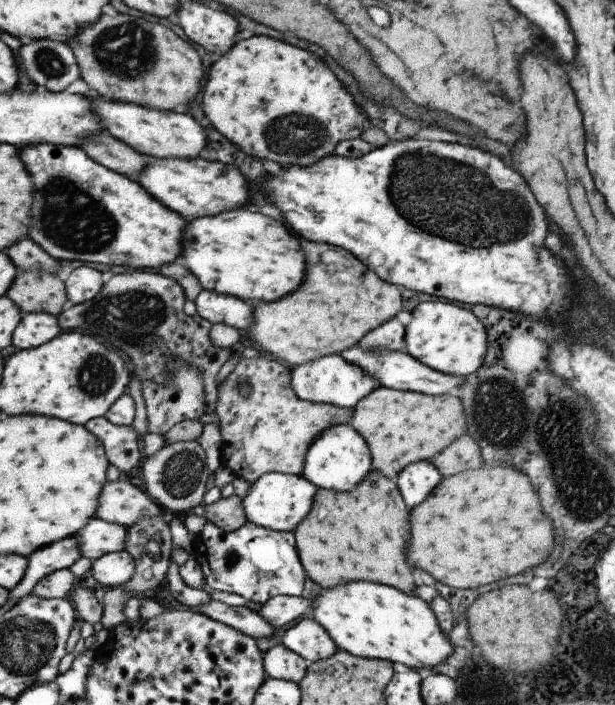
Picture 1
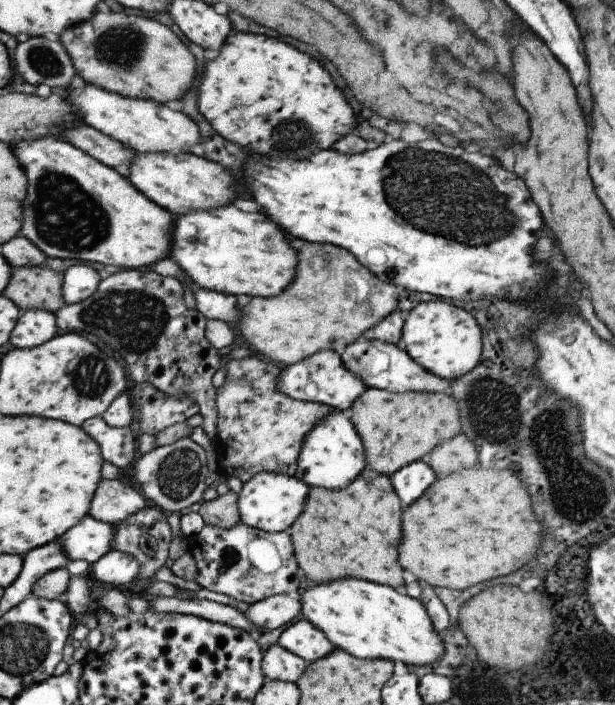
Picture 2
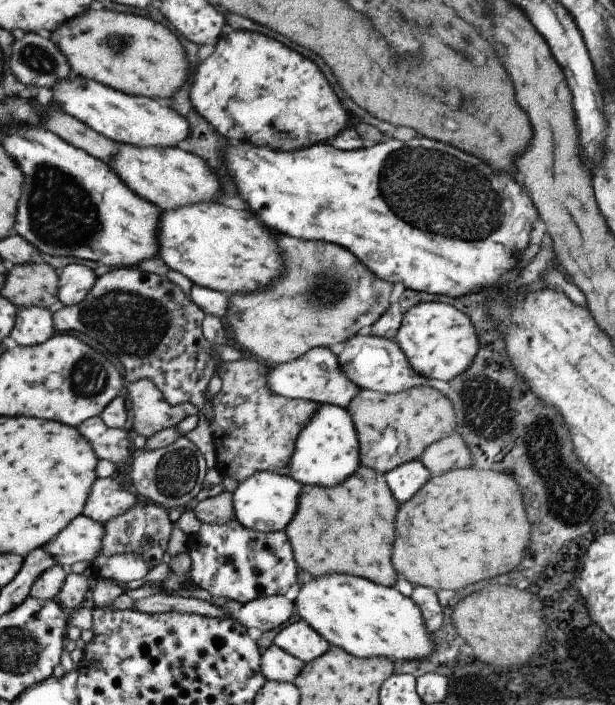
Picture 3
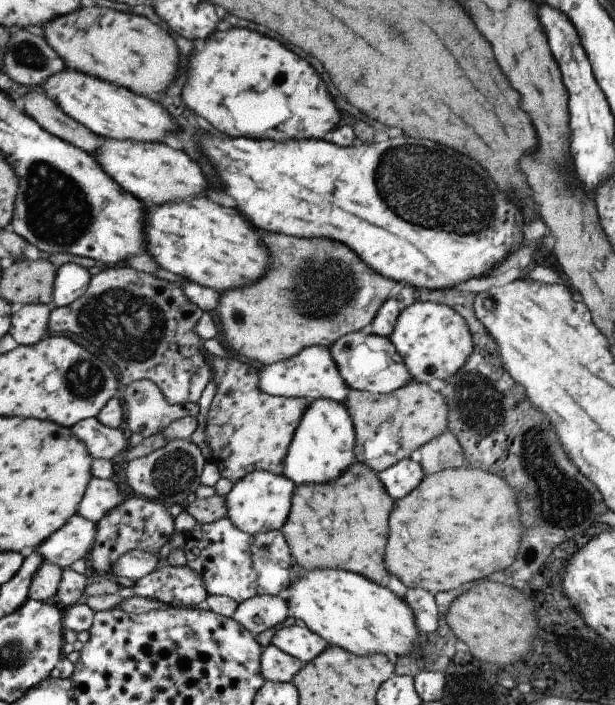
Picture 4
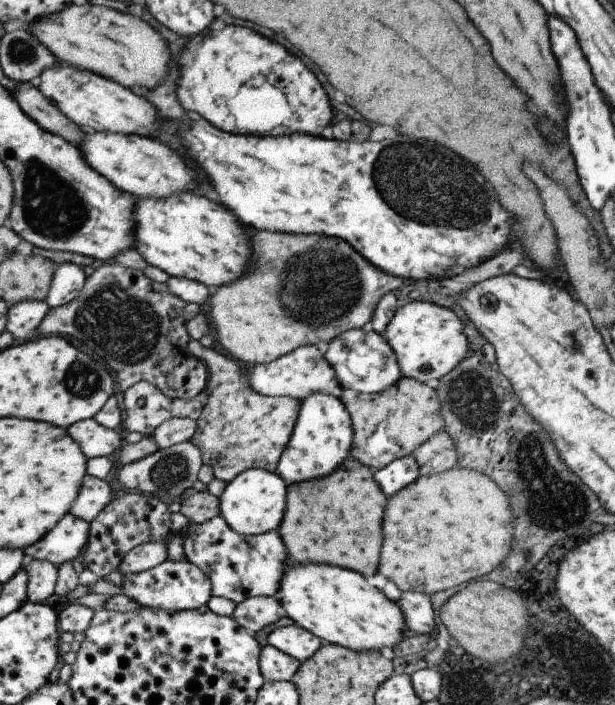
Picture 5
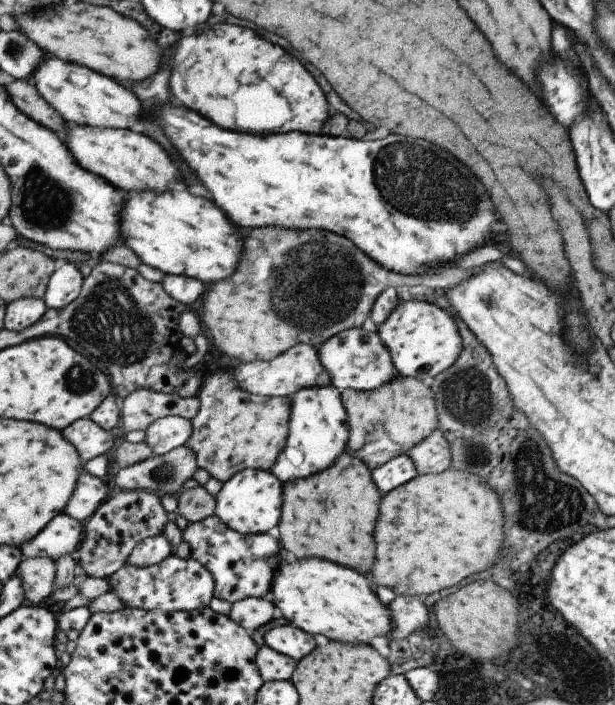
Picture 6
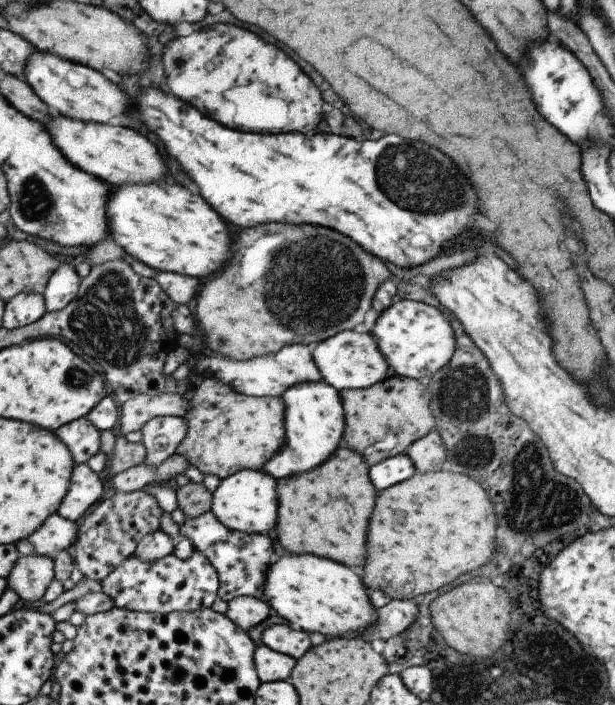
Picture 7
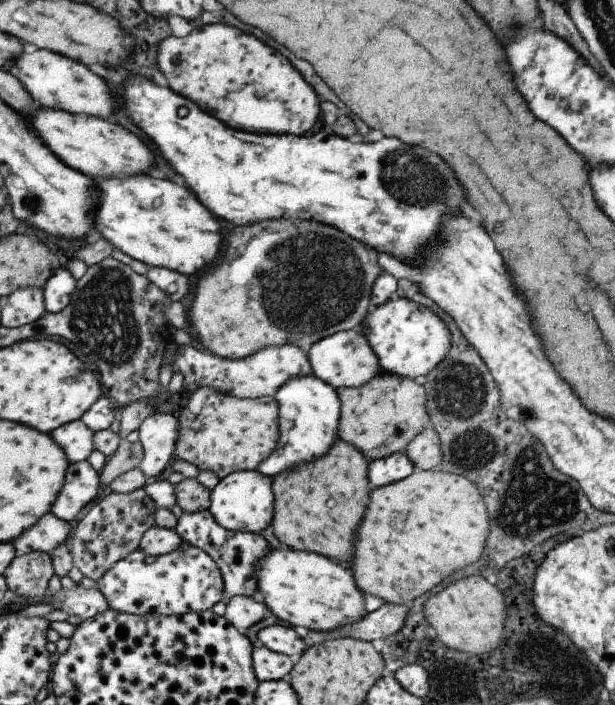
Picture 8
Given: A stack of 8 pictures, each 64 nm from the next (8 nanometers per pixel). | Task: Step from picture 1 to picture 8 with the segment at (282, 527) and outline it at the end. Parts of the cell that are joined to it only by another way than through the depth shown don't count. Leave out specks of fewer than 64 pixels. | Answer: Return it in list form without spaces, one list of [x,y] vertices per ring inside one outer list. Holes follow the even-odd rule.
[[[257,470],[237,471],[219,479],[210,490],[208,511],[213,520],[227,530],[257,534],[271,524],[273,499],[271,477]]]

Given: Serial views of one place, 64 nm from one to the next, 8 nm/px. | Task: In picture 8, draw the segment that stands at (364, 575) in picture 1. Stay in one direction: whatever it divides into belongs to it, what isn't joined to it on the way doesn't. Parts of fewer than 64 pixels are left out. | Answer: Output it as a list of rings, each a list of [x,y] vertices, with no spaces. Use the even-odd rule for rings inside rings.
[[[341,439],[333,442],[325,456],[317,458],[317,462],[307,462],[305,466],[293,466],[293,470],[285,470],[285,474],[277,474],[271,478],[273,492],[272,532],[277,540],[289,550],[317,552],[327,558],[349,560],[353,552],[353,528],[361,520],[361,514],[367,504],[367,463],[358,450]]]

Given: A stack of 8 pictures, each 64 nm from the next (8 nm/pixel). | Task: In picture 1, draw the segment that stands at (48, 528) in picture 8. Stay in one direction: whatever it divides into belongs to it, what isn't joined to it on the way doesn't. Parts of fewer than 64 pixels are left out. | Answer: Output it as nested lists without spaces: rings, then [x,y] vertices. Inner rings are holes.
[[[92,517],[80,530],[77,530],[77,534],[73,534],[78,543],[78,554],[93,562],[103,554],[122,551],[125,530],[122,525],[107,523]]]

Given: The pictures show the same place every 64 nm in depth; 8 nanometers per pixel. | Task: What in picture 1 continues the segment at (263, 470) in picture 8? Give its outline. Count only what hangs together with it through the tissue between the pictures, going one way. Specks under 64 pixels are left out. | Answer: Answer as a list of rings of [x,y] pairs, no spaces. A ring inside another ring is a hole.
[[[340,423],[324,429],[309,444],[299,475],[317,489],[343,493],[353,489],[372,470],[363,438],[348,423]]]

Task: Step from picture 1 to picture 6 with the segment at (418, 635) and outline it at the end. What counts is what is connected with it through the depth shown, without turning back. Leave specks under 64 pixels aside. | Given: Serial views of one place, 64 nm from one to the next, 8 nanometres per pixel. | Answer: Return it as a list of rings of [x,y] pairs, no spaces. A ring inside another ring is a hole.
[[[317,558],[280,560],[273,572],[273,582],[266,594],[281,616],[303,632],[321,634],[329,641],[341,644],[369,645],[375,638],[386,638],[391,630],[387,605],[381,603],[355,570],[337,566]]]

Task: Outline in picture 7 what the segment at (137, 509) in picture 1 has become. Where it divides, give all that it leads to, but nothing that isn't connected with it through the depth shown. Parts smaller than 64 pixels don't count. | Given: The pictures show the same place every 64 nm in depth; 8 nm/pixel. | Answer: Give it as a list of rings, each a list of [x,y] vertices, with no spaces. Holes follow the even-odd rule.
[[[79,463],[73,467],[67,494],[56,513],[71,522],[79,522],[97,504],[100,494],[104,494],[100,477],[91,472],[86,463]]]

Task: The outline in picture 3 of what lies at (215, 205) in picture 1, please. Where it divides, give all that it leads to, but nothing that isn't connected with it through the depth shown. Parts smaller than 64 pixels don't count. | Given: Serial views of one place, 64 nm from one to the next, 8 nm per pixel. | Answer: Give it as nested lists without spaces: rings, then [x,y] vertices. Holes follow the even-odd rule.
[[[123,143],[116,152],[113,158],[109,158],[107,166],[117,172],[121,182],[125,182],[125,186],[129,186],[133,194],[155,204],[159,210],[209,200],[219,188],[217,178],[211,174],[204,162],[177,148],[135,147]]]

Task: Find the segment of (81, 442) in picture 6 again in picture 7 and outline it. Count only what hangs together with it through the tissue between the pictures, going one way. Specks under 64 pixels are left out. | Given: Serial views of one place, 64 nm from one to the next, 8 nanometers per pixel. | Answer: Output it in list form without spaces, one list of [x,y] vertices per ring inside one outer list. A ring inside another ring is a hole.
[[[81,417],[53,431],[61,444],[69,450],[75,465],[85,463],[91,456],[100,451],[101,431],[97,430],[89,420]]]

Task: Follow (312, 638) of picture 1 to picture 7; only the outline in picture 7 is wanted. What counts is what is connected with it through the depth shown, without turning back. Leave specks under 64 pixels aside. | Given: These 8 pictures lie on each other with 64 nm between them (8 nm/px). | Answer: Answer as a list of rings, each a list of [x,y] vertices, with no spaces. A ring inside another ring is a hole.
[[[272,625],[261,634],[261,644],[297,660],[311,648],[309,633],[293,630],[289,625]]]

